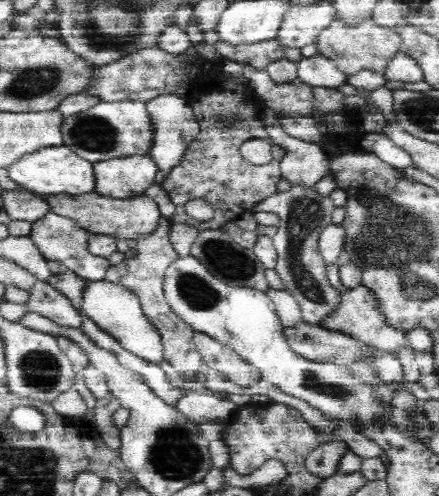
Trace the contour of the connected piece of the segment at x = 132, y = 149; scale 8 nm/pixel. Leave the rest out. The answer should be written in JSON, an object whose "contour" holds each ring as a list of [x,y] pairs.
{"contour":[[[119,100],[102,102],[86,112],[64,117],[62,126],[64,145],[76,155],[92,163],[123,157],[149,157],[156,142],[155,126],[148,113],[147,101]]]}

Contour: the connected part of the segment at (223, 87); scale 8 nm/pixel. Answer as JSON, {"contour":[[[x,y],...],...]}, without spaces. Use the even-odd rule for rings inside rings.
{"contour":[[[218,64],[216,68],[206,72],[202,70],[200,76],[192,77],[185,97],[192,105],[201,130],[199,138],[188,146],[180,165],[161,184],[177,209],[170,222],[194,226],[199,232],[223,229],[229,221],[237,221],[247,211],[254,211],[258,202],[277,193],[282,177],[280,161],[286,156],[286,151],[270,139],[259,117],[259,108],[263,102],[254,95],[249,82],[243,76],[225,76]],[[251,139],[263,139],[271,144],[272,161],[255,166],[242,158],[240,148]],[[198,198],[208,202],[214,209],[212,220],[198,222],[186,213],[186,204],[199,200]]]}

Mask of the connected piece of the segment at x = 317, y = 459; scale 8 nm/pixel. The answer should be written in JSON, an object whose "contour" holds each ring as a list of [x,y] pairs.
{"contour":[[[328,441],[316,446],[311,454],[308,454],[304,466],[313,475],[328,475],[331,477],[338,470],[338,464],[350,453],[344,441]]]}

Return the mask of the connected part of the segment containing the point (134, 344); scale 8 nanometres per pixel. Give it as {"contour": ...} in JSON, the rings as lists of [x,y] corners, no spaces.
{"contour":[[[106,280],[92,281],[85,286],[80,309],[104,332],[118,340],[122,348],[148,362],[164,362],[161,334],[144,314],[138,296],[128,288]]]}

